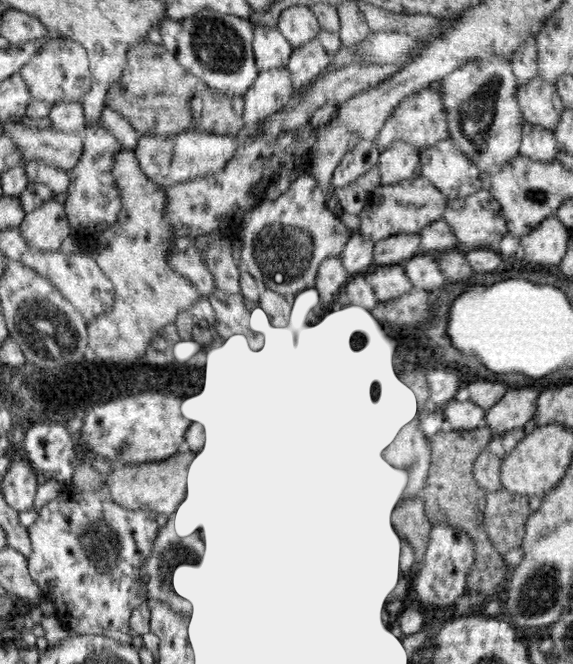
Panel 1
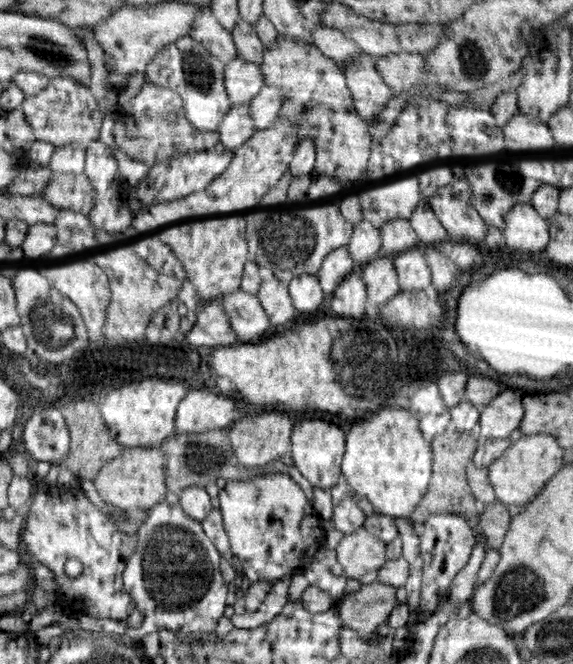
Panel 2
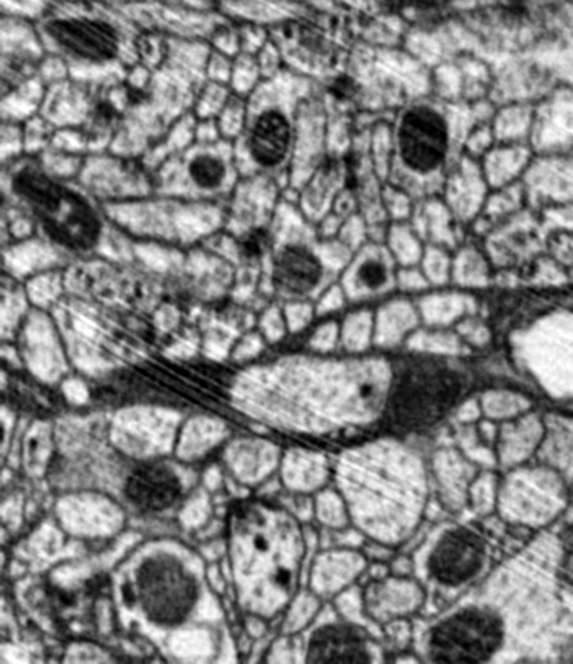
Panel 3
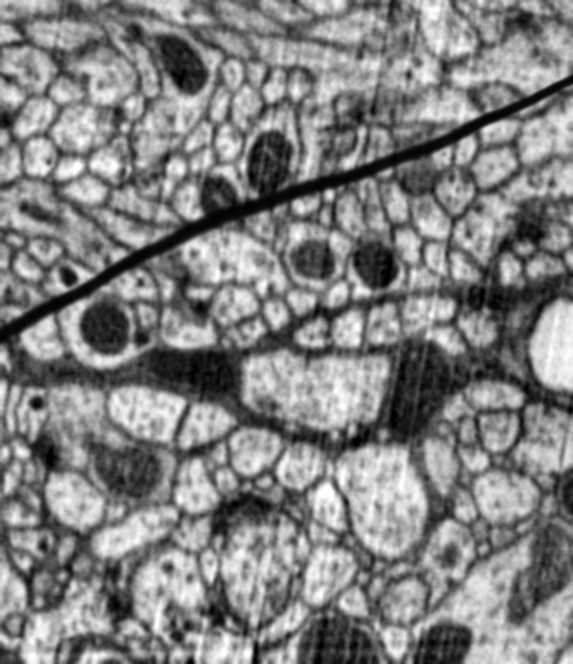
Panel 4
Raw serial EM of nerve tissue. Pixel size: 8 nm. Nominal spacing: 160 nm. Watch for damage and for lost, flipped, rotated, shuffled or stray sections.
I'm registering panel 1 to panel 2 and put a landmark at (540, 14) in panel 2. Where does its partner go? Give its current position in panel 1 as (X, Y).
(557, 7)

